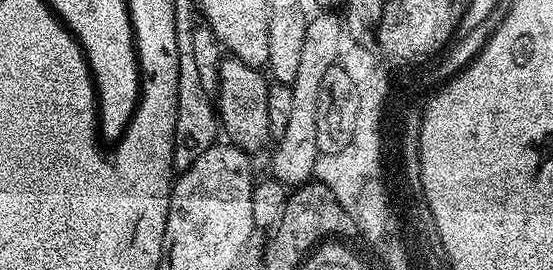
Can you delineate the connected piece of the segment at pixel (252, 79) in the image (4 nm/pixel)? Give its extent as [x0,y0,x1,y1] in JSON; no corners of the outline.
[214,58,270,154]

